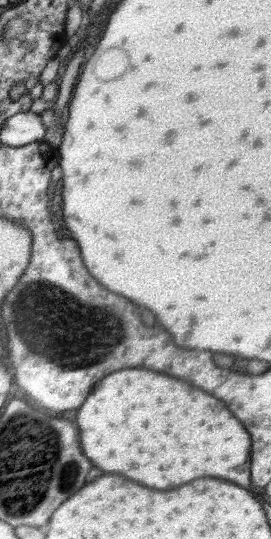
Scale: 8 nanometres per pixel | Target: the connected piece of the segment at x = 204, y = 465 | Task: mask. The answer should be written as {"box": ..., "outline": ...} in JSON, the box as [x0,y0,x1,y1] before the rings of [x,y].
{"box":[76,368,250,490],"outline":[[[146,368],[112,372],[88,394],[76,412],[76,422],[82,432],[82,448],[86,448],[86,456],[90,456],[94,466],[104,472],[118,472],[134,482],[158,490],[170,490],[204,476],[226,478],[244,488],[250,486],[250,466],[246,466],[250,456],[250,434],[218,398],[192,388],[188,380],[172,378]]]}

